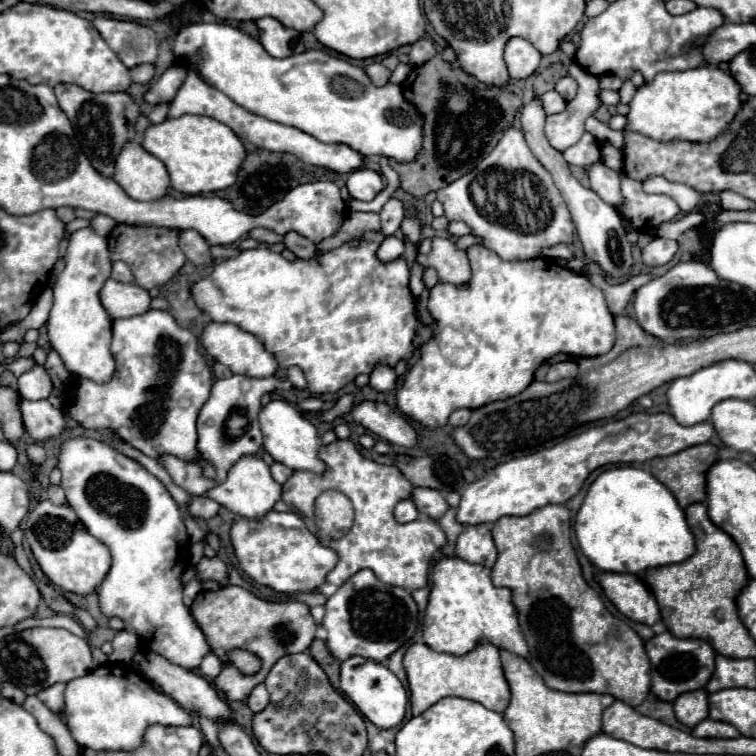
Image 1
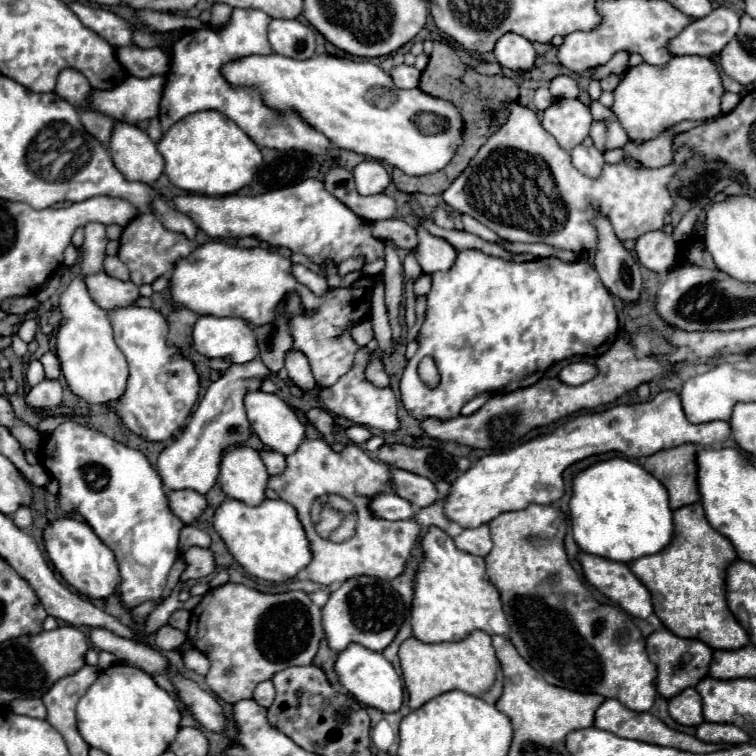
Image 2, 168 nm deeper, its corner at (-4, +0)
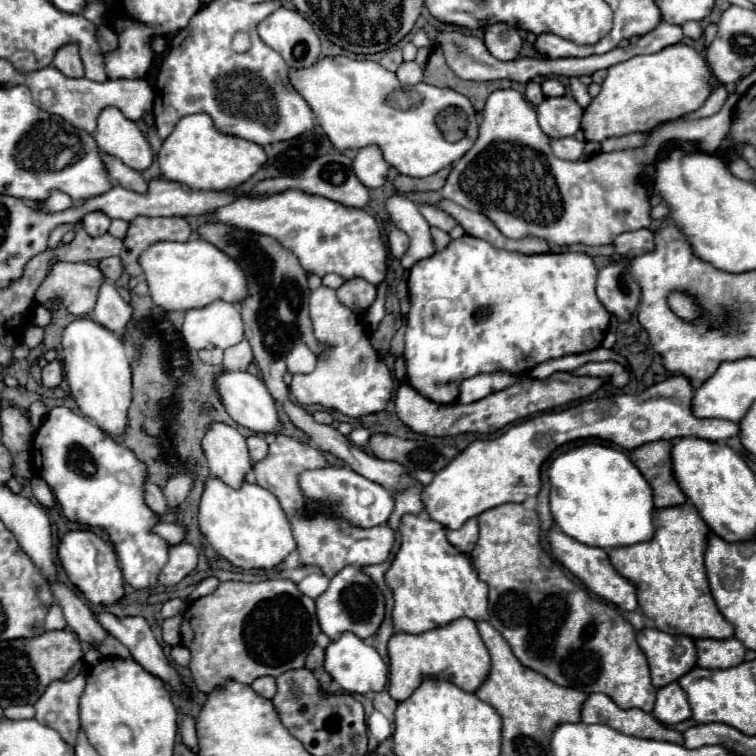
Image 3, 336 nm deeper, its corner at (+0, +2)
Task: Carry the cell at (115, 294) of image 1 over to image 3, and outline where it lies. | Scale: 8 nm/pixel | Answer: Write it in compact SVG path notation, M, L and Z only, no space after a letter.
M58 262L36 290L36 302L60 300L70 314L84 316L94 310L102 282L106 282L104 274L92 264Z

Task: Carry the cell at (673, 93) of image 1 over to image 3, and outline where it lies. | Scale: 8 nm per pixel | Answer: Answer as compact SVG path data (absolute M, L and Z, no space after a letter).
M686 44L668 46L656 54L634 56L608 68L600 94L584 110L582 132L586 140L602 142L610 136L652 130L664 120L674 120L698 110L714 88L714 76L694 48Z

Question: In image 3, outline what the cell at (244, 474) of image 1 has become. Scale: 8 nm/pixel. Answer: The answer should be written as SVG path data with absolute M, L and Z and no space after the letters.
M220 422L210 424L202 438L202 450L212 476L236 490L244 484L246 472L252 468L252 458L246 448L246 438L236 428Z

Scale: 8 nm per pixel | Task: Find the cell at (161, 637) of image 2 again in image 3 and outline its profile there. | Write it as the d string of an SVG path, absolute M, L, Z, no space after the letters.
M176 614L174 618L166 618L164 620L164 624L162 624L162 640L168 646L180 644L180 622L182 622L180 614Z

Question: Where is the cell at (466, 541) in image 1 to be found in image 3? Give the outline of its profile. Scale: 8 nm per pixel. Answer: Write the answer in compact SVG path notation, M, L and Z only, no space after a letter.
M470 518L462 528L448 532L448 542L456 546L460 552L470 554L478 542L478 522L476 518Z

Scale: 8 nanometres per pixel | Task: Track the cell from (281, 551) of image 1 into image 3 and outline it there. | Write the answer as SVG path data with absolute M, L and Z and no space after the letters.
M208 478L200 500L198 522L210 546L230 564L244 570L276 568L290 552L296 550L290 522L278 498L258 484L244 482L240 490L234 490L218 478Z

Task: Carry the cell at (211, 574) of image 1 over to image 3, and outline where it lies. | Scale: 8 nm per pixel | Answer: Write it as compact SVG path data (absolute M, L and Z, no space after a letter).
M182 542L178 546L170 548L170 558L166 562L166 566L160 572L160 584L162 586L174 586L178 584L184 576L188 576L198 564L198 550L188 544Z

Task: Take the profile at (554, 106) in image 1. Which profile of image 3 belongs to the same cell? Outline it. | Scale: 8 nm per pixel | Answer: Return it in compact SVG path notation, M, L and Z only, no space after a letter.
M528 82L526 98L528 98L534 106L538 106L538 104L544 100L544 94L542 94L542 90L540 90L540 84L538 84L538 82Z

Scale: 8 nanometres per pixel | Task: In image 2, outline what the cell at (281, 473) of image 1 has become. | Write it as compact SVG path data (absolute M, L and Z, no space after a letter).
M262 450L260 458L268 470L268 474L280 474L286 468L286 458L280 452L272 452L272 450Z

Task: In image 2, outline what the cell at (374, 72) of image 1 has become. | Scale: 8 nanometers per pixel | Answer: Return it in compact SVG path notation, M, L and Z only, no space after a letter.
M402 64L390 72L390 76L398 88L416 88L420 82L420 74L422 74L420 70L416 70L414 66L408 66L408 64Z

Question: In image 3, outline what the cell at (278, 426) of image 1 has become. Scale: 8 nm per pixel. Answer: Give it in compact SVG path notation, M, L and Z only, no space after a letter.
M222 372L216 378L216 388L220 392L220 398L226 406L226 412L232 416L234 422L240 426L256 432L256 434L278 434L284 428L284 422L280 420L280 412L268 394L268 388L264 382L250 372Z

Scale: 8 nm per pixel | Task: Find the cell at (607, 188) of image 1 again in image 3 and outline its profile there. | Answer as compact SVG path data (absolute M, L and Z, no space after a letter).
M558 138L558 140L550 140L552 152L562 158L562 160L570 160L576 162L582 158L584 154L584 142L578 142L576 138Z

